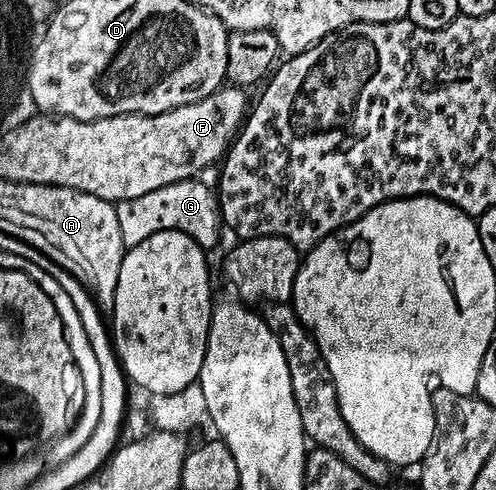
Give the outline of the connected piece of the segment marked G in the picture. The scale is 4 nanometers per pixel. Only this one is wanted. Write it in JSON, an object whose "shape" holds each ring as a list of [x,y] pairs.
{"shape":[[[203,179],[178,181],[157,191],[149,191],[149,195],[125,199],[115,205],[115,210],[117,223],[121,226],[121,239],[129,247],[149,239],[149,235],[155,235],[157,231],[170,229],[189,235],[205,251],[211,251],[219,241],[219,229],[221,230],[219,198],[216,190],[212,186],[210,189]]]}

